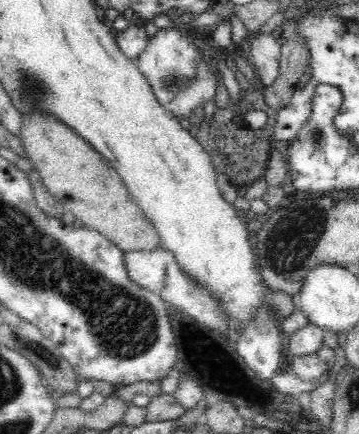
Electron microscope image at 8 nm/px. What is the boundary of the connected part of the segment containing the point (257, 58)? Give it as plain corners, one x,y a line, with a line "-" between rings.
255,34
258,38
253,42
251,48
252,66
256,69
258,82
263,88
273,84
279,76
281,46
272,38
271,34

